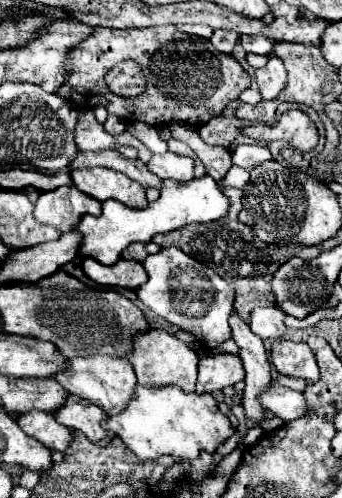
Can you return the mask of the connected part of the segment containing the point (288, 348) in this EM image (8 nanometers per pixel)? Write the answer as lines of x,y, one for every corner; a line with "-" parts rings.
274,341
270,351
270,361
274,369
284,377
318,381
316,357
312,357
312,349
308,349
306,343

